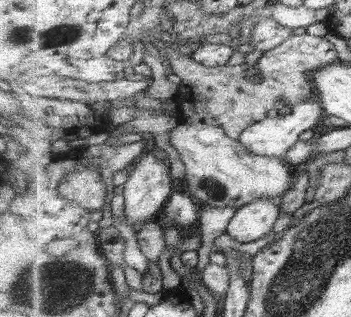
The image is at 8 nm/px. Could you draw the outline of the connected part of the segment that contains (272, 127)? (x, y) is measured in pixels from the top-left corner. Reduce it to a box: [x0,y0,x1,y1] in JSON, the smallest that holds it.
[241,91,327,159]

